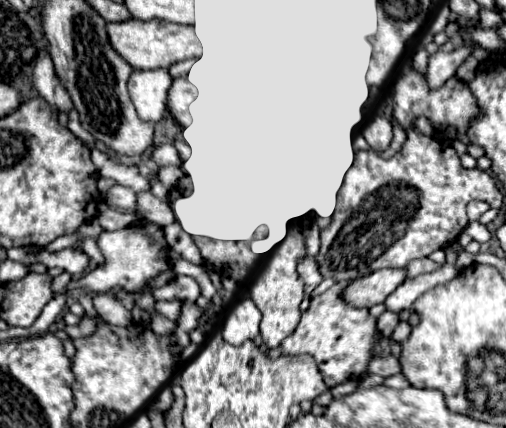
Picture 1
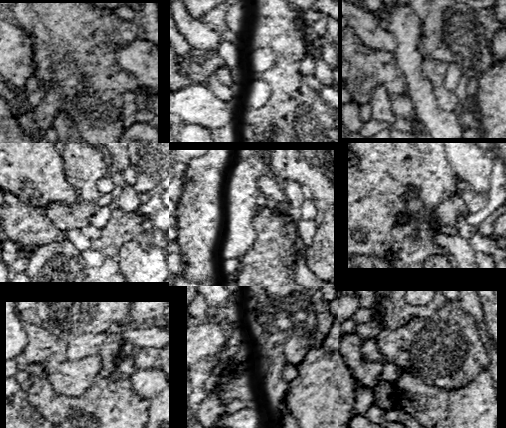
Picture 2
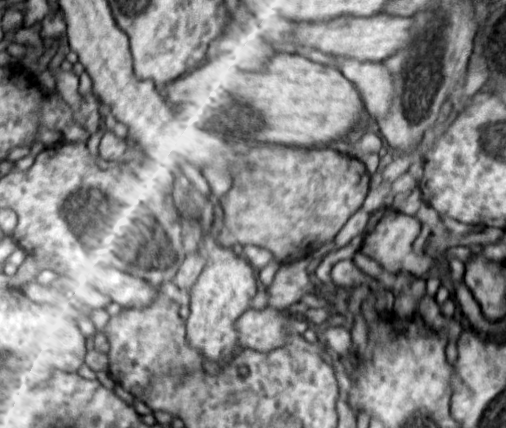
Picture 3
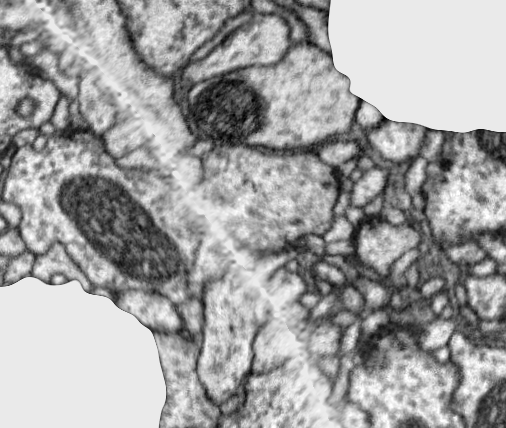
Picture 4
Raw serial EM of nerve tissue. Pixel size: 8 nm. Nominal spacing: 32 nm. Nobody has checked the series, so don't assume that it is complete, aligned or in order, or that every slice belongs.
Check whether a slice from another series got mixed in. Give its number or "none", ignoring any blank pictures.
2

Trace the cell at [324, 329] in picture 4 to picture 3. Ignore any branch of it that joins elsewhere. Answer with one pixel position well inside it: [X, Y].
[338, 339]

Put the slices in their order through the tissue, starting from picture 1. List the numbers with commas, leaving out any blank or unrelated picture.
1, 3, 4

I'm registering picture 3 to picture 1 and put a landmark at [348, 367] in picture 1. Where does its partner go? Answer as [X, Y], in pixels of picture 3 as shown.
[122, 370]

